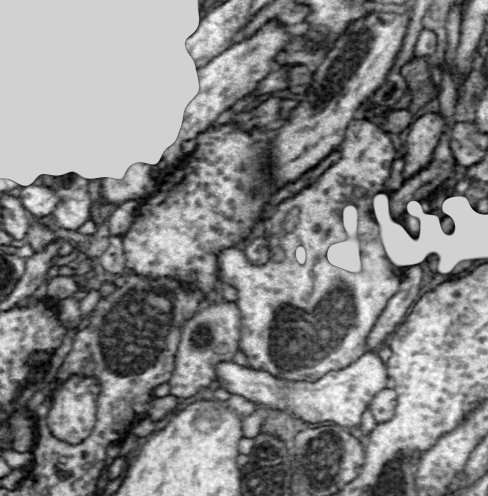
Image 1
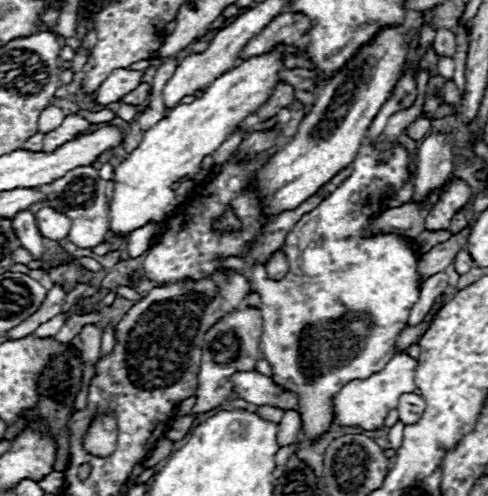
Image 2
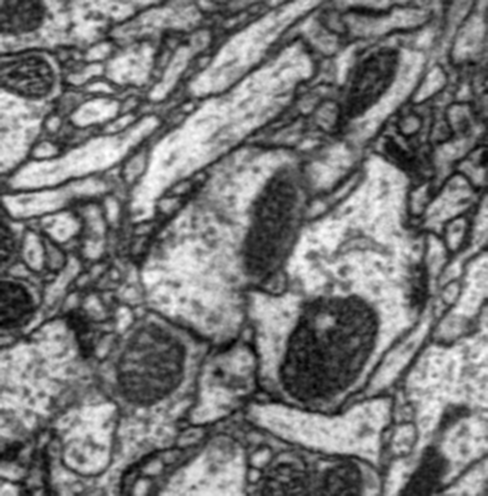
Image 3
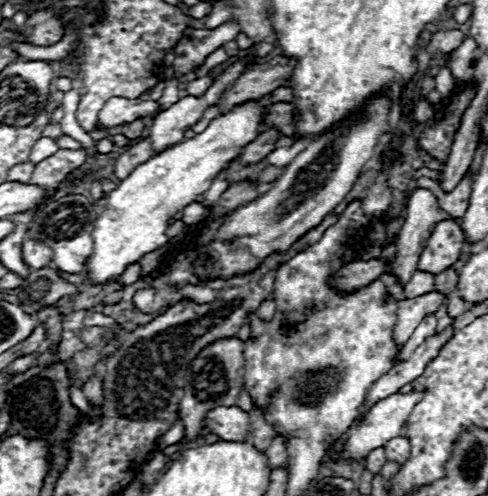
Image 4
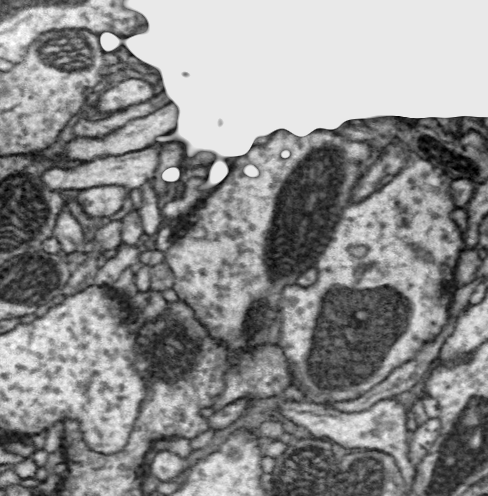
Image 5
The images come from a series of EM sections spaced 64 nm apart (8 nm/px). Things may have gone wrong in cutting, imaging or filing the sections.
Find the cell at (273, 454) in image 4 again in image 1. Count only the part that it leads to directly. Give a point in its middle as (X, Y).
(253, 425)

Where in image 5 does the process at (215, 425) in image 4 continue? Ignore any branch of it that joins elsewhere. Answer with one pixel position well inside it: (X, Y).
(383, 427)

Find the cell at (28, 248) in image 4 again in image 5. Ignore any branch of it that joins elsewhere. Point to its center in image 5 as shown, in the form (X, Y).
(105, 201)

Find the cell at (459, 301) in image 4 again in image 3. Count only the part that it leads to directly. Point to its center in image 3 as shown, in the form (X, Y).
(450, 295)

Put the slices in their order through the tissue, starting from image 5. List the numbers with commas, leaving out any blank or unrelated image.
5, 3, 1, 2, 4

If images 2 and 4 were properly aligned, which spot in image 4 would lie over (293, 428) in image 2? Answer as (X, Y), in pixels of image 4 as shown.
(274, 467)

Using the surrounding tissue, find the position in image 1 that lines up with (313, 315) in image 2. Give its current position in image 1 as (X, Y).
(290, 305)

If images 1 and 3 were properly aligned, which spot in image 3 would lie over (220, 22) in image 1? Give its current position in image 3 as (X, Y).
(236, 52)

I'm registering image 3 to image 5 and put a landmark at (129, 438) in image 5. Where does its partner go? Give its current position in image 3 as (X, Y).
(108, 457)

